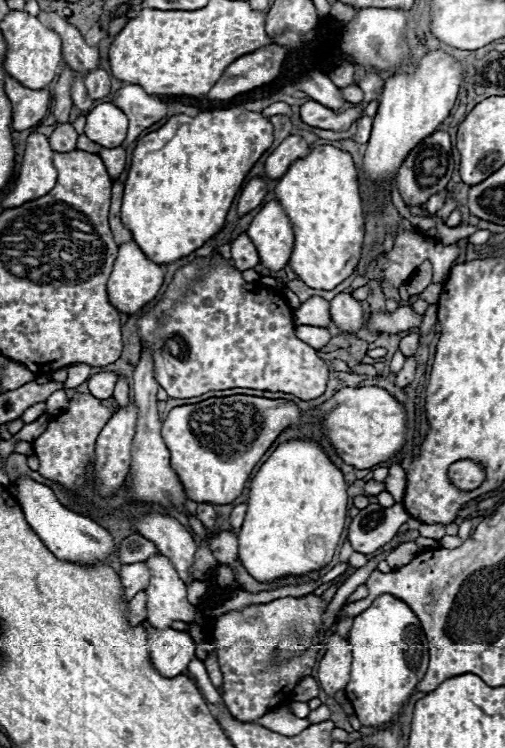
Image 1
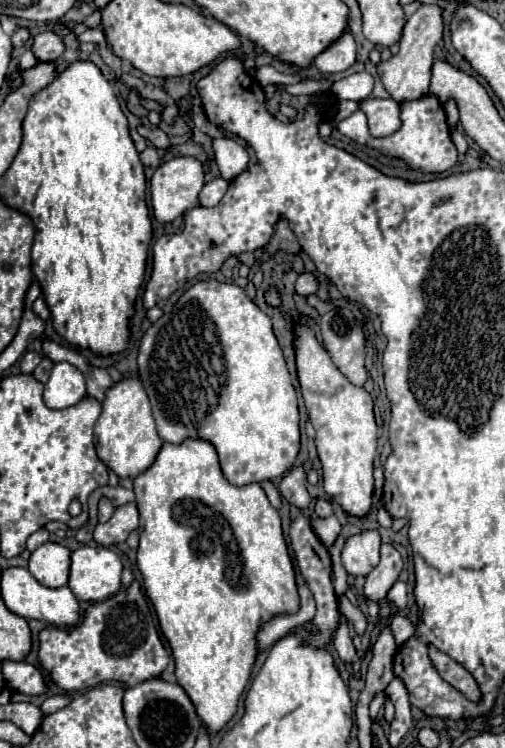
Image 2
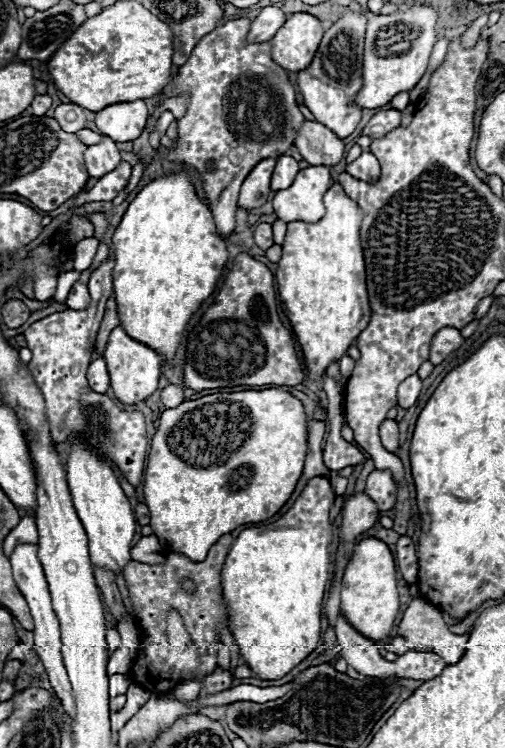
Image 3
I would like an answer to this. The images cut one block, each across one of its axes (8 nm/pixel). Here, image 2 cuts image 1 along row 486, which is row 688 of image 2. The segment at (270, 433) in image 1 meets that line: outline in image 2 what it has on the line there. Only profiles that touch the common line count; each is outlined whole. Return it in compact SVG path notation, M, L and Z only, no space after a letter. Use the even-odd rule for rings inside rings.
M188 438L182 440L180 444L170 444L164 442L156 460L152 462L152 466L148 470L144 470L142 474L138 474L134 478L134 494L136 494L136 506L140 512L140 546L138 546L138 568L142 572L142 580L144 580L144 590L148 594L148 598L152 600L156 614L158 614L158 622L160 628L172 648L174 660L176 660L176 678L178 684L186 690L186 694L190 696L190 700L196 706L196 712L200 716L200 720L206 724L206 728L210 732L218 732L222 726L226 726L226 722L236 714L238 708L238 700L244 692L244 686L250 678L250 670L254 666L256 660L256 632L258 626L268 622L270 618L278 616L278 614L286 614L286 612L296 612L298 610L298 592L296 592L296 578L294 578L294 566L288 554L288 546L286 540L282 536L282 526L280 526L280 516L278 510L268 502L264 490L256 484L248 484L248 486L234 486L230 484L218 464L218 454L216 448L202 440L202 438Z

